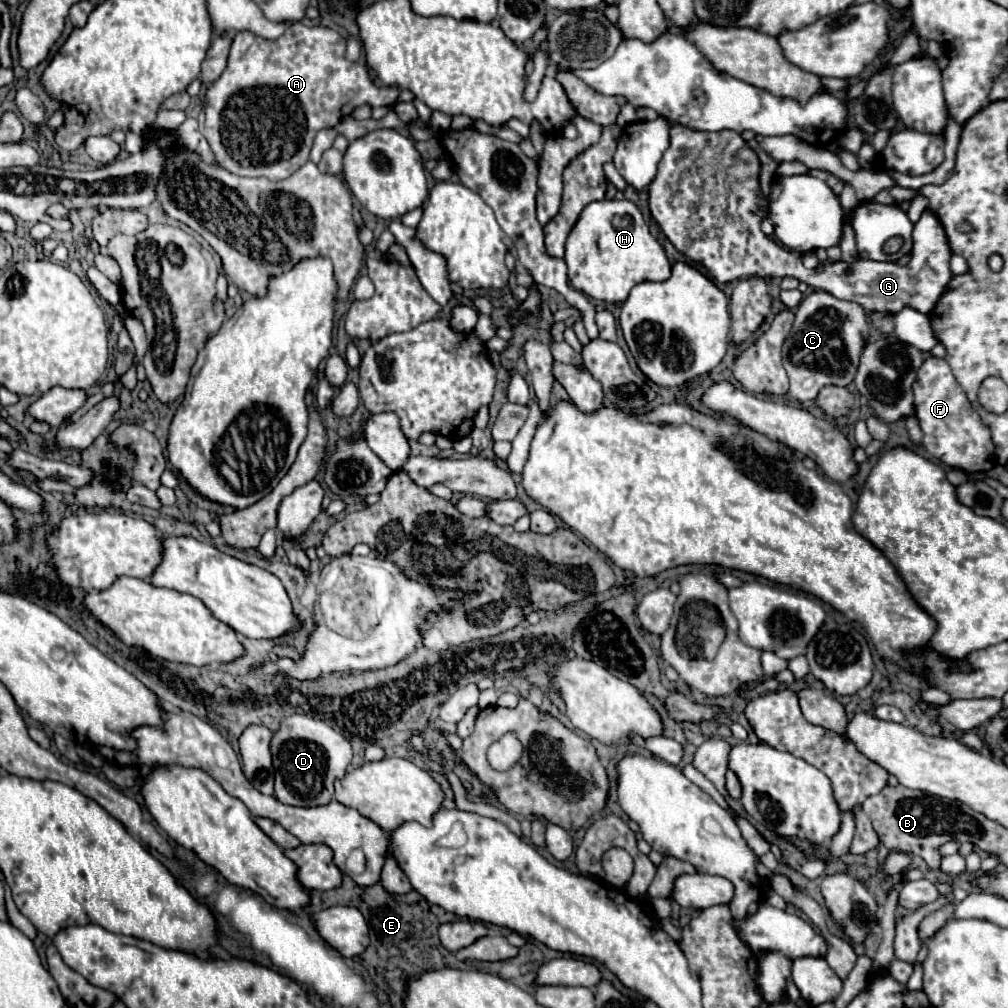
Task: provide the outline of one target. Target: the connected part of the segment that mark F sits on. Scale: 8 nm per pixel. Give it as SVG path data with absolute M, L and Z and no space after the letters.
M927 358L917 370L917 380L913 384L915 392L915 416L923 430L923 448L943 464L959 468L967 474L987 472L997 464L995 446L991 442L989 428L981 422L979 414L973 410L965 390L955 380L949 364L941 358Z

